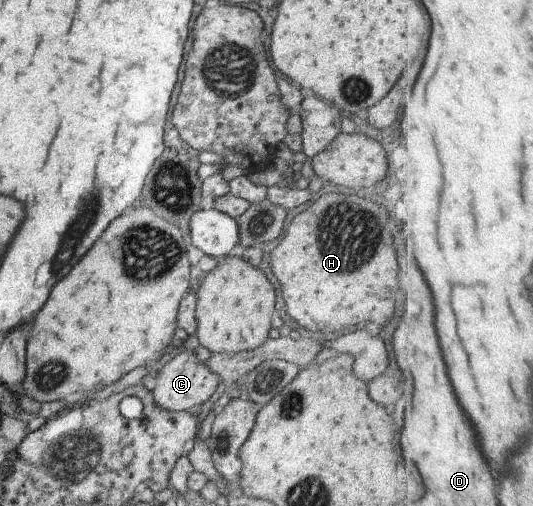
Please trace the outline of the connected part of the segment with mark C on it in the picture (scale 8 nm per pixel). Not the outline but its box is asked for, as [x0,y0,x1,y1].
[152,343,219,411]

